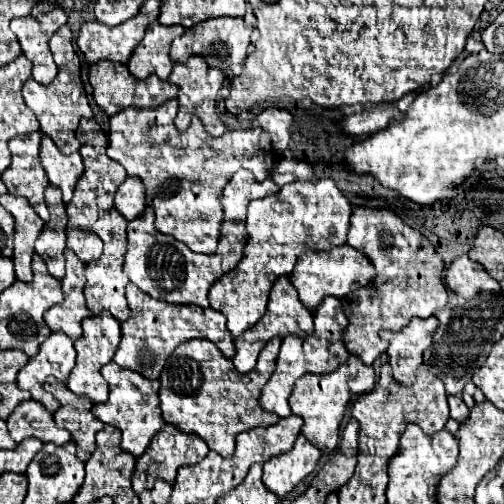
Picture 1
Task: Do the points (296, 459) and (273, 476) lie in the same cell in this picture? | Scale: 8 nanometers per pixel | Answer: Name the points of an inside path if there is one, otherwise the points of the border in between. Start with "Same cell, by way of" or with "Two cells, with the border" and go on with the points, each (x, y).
Same cell, by way of (293, 469), (285, 473), (277, 477)

